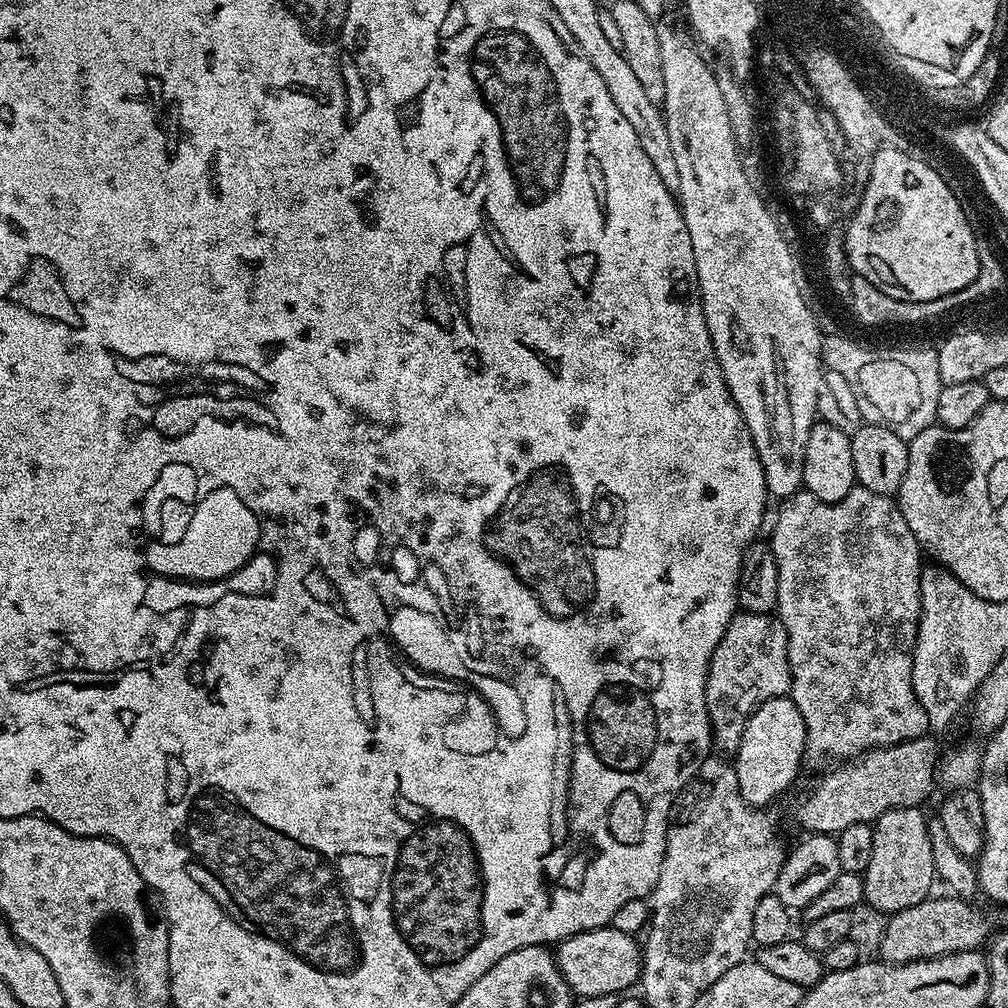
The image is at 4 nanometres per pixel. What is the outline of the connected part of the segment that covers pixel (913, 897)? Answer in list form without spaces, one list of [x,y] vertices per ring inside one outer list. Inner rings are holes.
[[[919,807],[891,808],[872,824],[874,851],[870,857],[870,866],[866,866],[862,873],[863,903],[880,913],[891,914],[910,906],[918,906],[918,902],[929,899],[933,891],[932,880],[934,884],[937,875],[934,870],[934,854],[930,851],[929,819],[920,811]]]

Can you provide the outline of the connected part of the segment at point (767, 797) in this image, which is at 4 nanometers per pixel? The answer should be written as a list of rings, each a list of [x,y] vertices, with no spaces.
[[[789,697],[764,700],[747,718],[738,739],[739,748],[734,753],[734,767],[739,792],[752,807],[767,807],[793,782],[800,762],[804,760],[807,736],[801,712]]]

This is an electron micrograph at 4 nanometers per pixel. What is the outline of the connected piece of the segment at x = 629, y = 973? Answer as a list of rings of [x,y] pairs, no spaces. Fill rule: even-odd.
[[[615,926],[579,932],[559,941],[554,952],[556,964],[560,967],[562,978],[577,997],[624,994],[631,984],[633,987],[640,979],[642,948],[638,940],[636,944],[636,939],[633,933],[623,932]]]

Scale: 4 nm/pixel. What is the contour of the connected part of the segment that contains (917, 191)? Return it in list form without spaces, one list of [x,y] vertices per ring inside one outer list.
[[[880,148],[873,158],[872,172],[866,182],[860,204],[857,206],[856,211],[847,217],[846,225],[848,224],[848,229],[845,230],[844,237],[842,237],[845,254],[848,256],[847,267],[849,269],[853,268],[851,271],[855,275],[866,278],[866,282],[874,282],[874,286],[878,286],[878,290],[882,290],[882,294],[890,294],[890,298],[898,298],[902,302],[910,302],[911,304],[930,302],[939,296],[961,291],[974,282],[979,270],[979,254],[976,245],[977,233],[972,233],[972,224],[968,221],[968,216],[964,213],[959,198],[952,193],[951,186],[924,160],[926,159],[921,158],[919,155],[903,153],[901,150]]]

